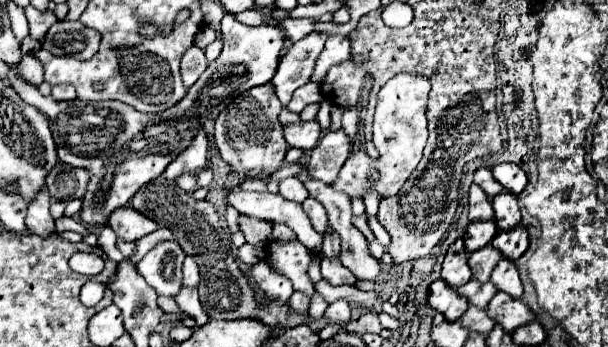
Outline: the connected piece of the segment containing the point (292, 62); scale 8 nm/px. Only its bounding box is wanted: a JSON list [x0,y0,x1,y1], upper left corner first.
[272,31,328,109]

